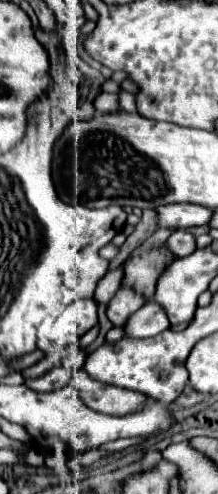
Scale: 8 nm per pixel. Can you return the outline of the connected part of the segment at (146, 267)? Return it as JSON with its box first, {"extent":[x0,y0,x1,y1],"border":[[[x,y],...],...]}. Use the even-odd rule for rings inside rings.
{"extent":[122,243,176,301],"border":[[[166,243],[146,251],[140,257],[130,257],[122,263],[124,277],[122,285],[134,289],[138,295],[142,295],[146,301],[154,297],[158,277],[166,271],[168,263],[172,263],[176,257],[166,249]]]}

